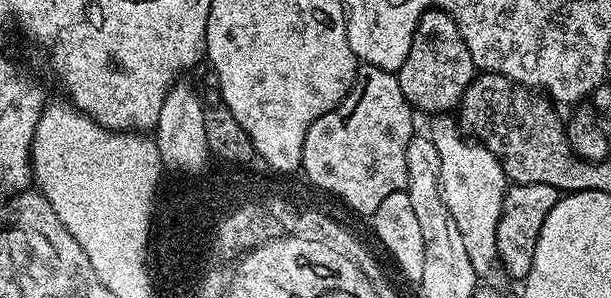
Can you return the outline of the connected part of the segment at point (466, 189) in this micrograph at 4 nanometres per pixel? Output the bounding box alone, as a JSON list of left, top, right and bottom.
[432,119,508,275]

